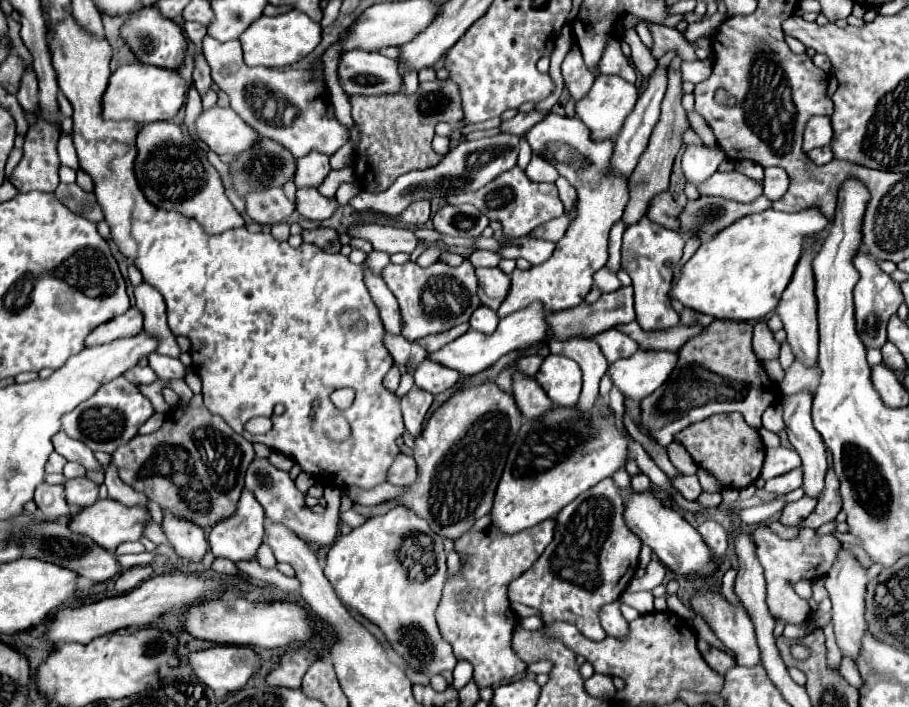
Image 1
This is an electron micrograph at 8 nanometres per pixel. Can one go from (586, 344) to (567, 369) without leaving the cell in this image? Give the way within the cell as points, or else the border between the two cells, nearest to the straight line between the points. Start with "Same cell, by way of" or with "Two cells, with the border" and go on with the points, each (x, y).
Two cells, with the border (551, 353), (563, 354), (564, 356), (567, 356), (568, 358), (575, 360), (578, 363), (578, 366), (580, 366), (583, 374), (583, 388), (577, 405)

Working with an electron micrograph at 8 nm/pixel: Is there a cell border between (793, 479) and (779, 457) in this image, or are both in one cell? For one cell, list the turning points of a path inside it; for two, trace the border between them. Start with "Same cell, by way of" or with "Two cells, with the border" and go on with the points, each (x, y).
Two cells, with the border (765, 481), (771, 480), (772, 478), (777, 478), (778, 476), (782, 476), (782, 474), (786, 474), (786, 472), (794, 470), (794, 468), (801, 467)

